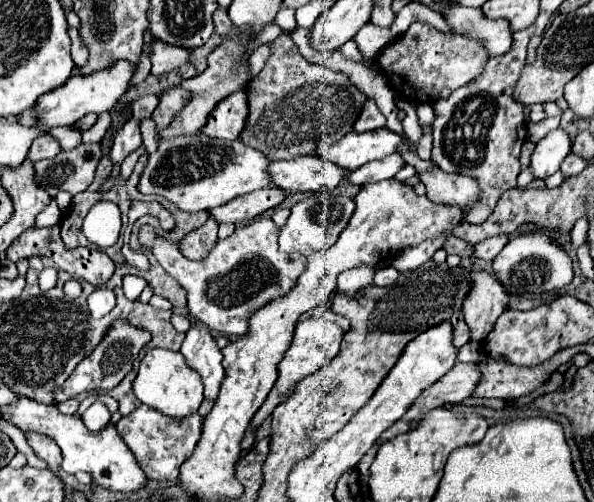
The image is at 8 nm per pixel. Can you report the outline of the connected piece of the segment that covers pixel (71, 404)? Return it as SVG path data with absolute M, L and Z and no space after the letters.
M81 393L75 398L69 399L67 401L64 401L62 403L55 403L55 401L52 403L52 405L56 405L58 407L59 411L64 414L74 414L78 411L78 407L80 406L80 403L85 399L85 394Z

